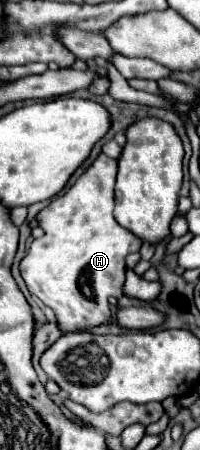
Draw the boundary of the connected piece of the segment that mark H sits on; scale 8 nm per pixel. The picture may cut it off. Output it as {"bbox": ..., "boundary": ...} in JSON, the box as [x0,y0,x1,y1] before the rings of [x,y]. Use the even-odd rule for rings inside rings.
{"bbox":[21,153,141,335],"boundary":[[[101,153],[65,195],[39,213],[45,237],[35,239],[21,261],[27,289],[55,311],[63,335],[111,321],[109,297],[123,297],[125,255],[141,247],[141,241],[113,219],[115,177],[117,161]]]}

